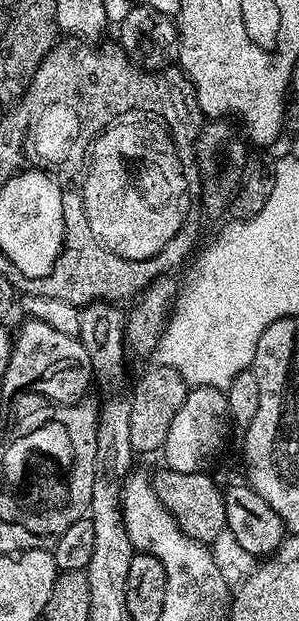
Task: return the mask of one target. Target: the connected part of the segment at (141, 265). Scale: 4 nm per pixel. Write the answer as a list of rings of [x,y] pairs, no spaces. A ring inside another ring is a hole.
[[[85,223],[79,225],[72,224],[64,234],[63,248],[54,263],[54,267],[51,268],[50,275],[40,277],[40,280],[45,283],[45,287],[57,287],[57,291],[61,287],[63,291],[61,291],[61,295],[55,291],[52,297],[51,293],[45,293],[45,291],[41,295],[46,298],[64,300],[65,303],[73,303],[80,307],[95,301],[124,303],[123,301],[129,298],[129,300],[132,300],[139,296],[149,286],[146,281],[143,281],[143,277],[147,277],[149,282],[152,283],[156,278],[165,275],[161,269],[155,269],[155,265],[159,265],[159,261],[154,261],[154,259],[125,260],[121,259],[120,256],[113,256],[100,244],[96,236],[93,235],[93,231]]]

